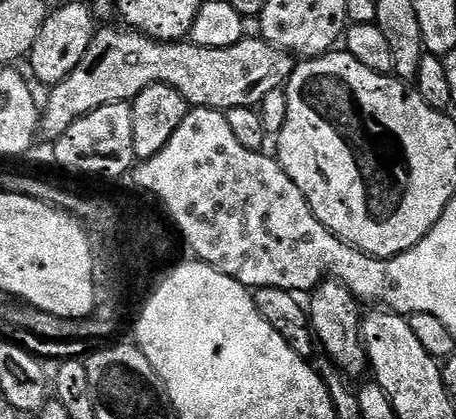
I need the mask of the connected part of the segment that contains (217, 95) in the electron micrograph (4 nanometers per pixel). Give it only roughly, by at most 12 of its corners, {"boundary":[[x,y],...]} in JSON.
{"boundary":[[97,28],[49,88],[53,141],[163,83],[191,107],[257,108],[296,66],[265,39],[227,48]]}

